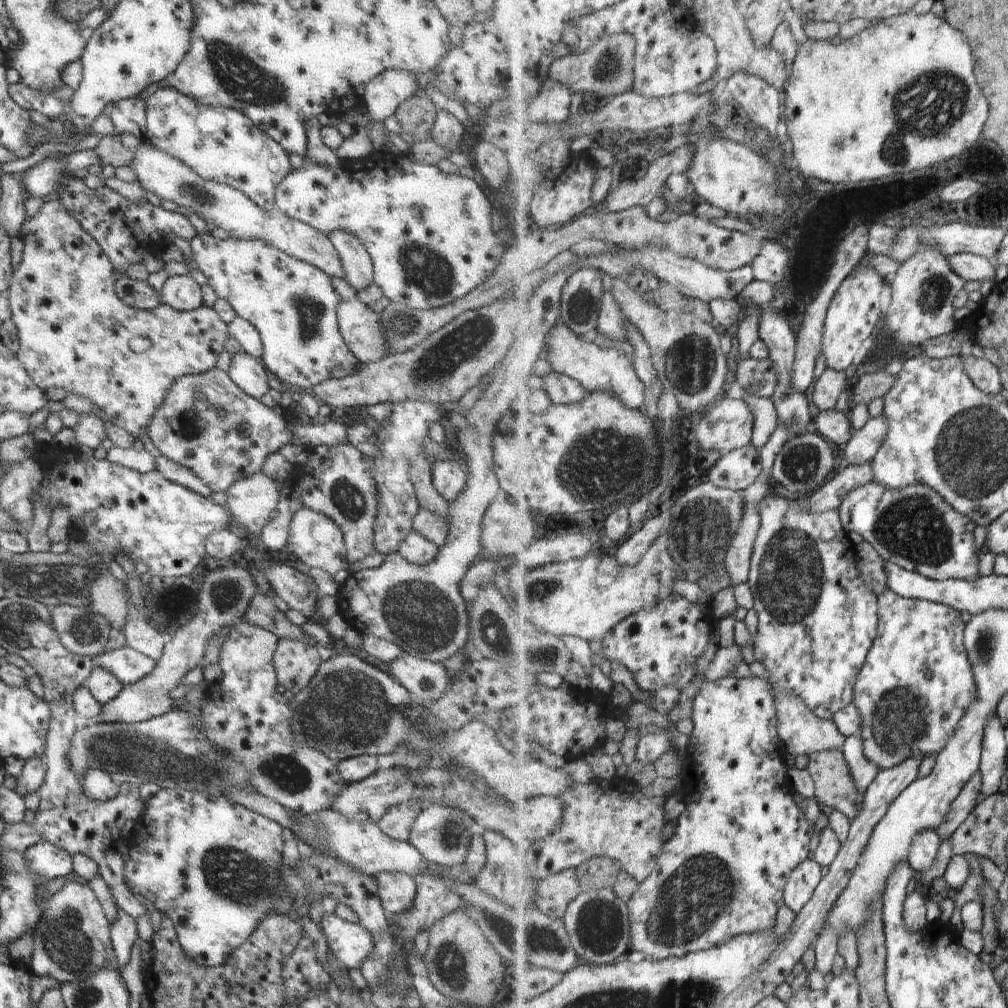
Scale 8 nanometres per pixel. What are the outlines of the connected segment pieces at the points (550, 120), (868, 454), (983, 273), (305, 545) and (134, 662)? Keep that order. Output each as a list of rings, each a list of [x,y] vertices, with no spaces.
[[[549,79],[542,93],[528,105],[532,124],[568,124],[572,118],[573,91],[564,84]]]
[[[884,415],[872,418],[866,428],[856,431],[845,447],[845,455],[850,464],[862,466],[873,463],[888,438],[889,431],[890,426]]]
[[[970,252],[948,256],[954,271],[967,280],[996,281],[997,264]]]
[[[305,507],[296,510],[291,518],[287,541],[292,556],[310,568],[324,570],[332,577],[340,570],[347,570],[346,546],[342,532],[332,520],[318,512],[313,512]]]
[[[128,646],[96,655],[91,659],[94,667],[113,674],[124,687],[142,680],[156,668],[155,660]]]

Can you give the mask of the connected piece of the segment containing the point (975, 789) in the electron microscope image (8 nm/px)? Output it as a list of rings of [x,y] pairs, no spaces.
[[[979,771],[977,775],[970,780],[965,787],[965,791],[954,803],[953,811],[950,812],[949,819],[946,824],[942,824],[942,828],[938,828],[937,832],[942,836],[942,841],[946,842],[948,838],[952,838],[954,834],[966,823],[966,820],[972,816],[978,804],[978,796],[982,793],[982,773]]]

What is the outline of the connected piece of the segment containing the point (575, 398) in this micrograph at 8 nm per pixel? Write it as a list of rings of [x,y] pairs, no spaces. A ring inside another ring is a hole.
[[[547,367],[542,369],[542,374],[546,382],[545,390],[555,404],[580,404],[590,394],[590,390],[576,378],[555,371],[552,373]]]

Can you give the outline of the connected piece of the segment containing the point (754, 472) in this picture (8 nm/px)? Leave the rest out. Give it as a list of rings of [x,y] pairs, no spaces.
[[[756,446],[740,447],[723,454],[709,474],[710,482],[719,488],[746,491],[753,486],[764,472],[764,462]]]

